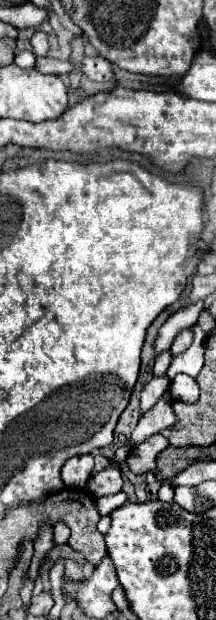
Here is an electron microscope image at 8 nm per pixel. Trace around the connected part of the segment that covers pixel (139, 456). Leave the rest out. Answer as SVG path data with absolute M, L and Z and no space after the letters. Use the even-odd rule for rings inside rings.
M161 433L151 435L149 439L133 445L133 449L129 451L129 457L125 459L127 467L131 473L135 475L147 475L147 473L155 473L157 469L156 458L158 454L170 445L169 441Z

